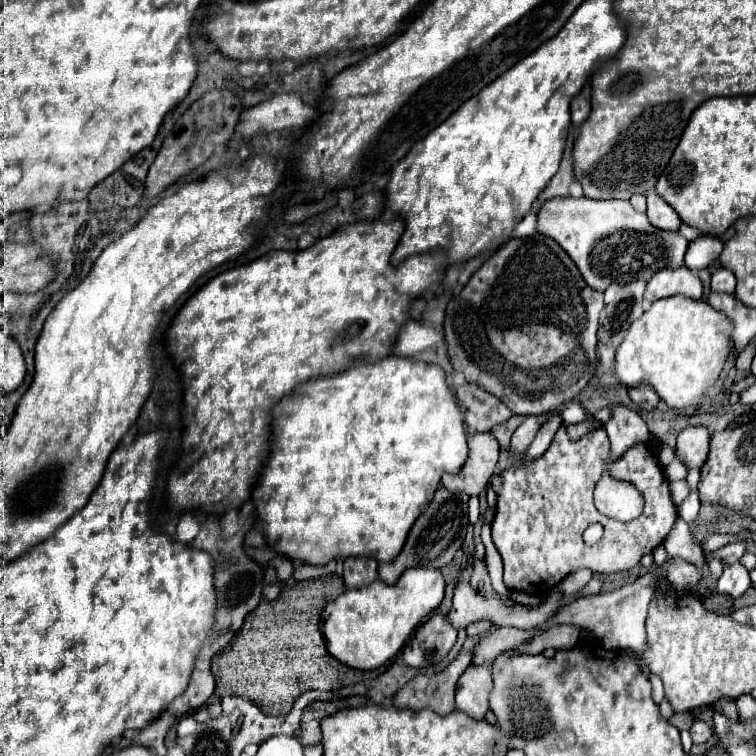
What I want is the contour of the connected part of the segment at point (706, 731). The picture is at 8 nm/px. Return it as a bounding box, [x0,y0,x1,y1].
[691,721,711,743]

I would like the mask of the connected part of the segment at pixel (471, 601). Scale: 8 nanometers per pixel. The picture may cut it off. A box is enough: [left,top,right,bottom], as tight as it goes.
[447,581,561,629]

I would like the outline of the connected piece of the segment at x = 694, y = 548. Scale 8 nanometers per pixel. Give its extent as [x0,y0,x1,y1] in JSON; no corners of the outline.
[663,517,709,579]

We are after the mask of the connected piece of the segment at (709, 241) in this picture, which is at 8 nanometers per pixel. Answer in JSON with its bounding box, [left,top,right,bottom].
[685,235,723,273]

